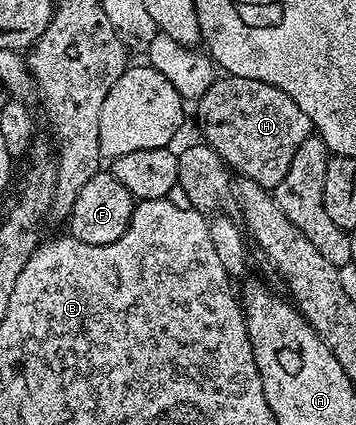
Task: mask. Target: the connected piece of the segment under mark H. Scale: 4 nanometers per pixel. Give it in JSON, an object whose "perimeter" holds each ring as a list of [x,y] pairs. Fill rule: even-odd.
{"perimeter":[[[223,74],[211,85],[202,99],[197,100],[198,115],[202,118],[202,131],[205,142],[223,159],[229,168],[232,168],[244,179],[256,181],[261,187],[272,189],[284,181],[284,173],[288,173],[288,165],[292,165],[292,156],[296,149],[304,145],[304,141],[312,128],[308,121],[308,113],[288,97],[276,85],[268,85],[264,81],[252,81],[248,77],[236,77]]]}

